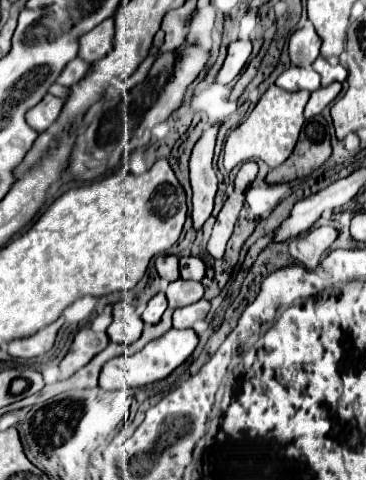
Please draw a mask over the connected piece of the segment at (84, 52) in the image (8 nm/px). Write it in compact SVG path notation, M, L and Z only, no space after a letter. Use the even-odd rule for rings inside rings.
M105 19L79 39L79 57L87 63L105 57L113 47L113 19Z

